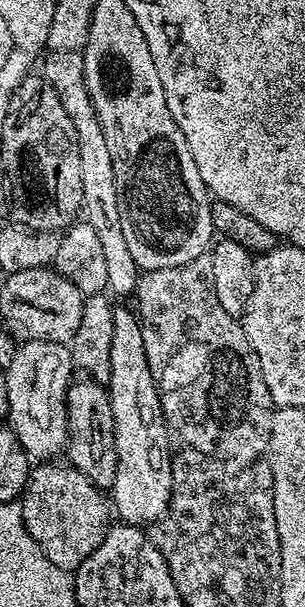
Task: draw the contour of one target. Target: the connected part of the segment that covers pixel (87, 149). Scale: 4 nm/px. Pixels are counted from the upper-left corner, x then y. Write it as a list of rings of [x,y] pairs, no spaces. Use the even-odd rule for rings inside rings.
[[[62,50],[46,53],[43,58],[45,71],[43,77],[49,82],[63,104],[64,111],[77,125],[79,140],[79,180],[83,183],[83,200],[81,201],[80,217],[95,233],[103,248],[119,242],[123,237],[123,224],[119,220],[119,196],[115,192],[115,164],[111,164],[111,148],[107,148],[107,138],[99,124],[99,118],[91,104],[91,96],[87,92],[87,84],[83,76],[83,60],[80,56],[71,56]]]

